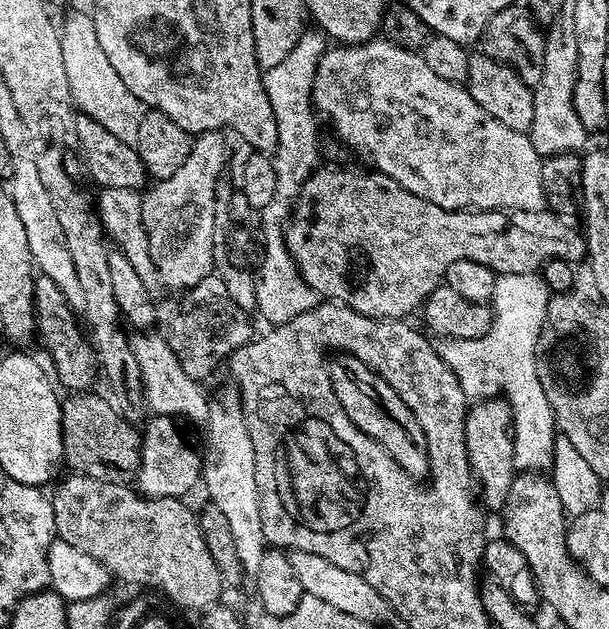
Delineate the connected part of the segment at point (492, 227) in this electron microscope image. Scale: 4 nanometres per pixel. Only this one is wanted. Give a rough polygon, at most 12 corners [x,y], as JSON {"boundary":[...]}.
{"boundary":[[317,168],[283,229],[321,299],[404,320],[458,260],[585,261],[542,210]]}

